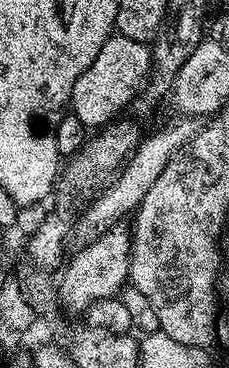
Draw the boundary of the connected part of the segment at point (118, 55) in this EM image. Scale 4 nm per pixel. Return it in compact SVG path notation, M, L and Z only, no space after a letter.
M113 35L105 47L97 51L97 59L93 59L93 63L89 63L89 67L85 67L81 77L73 83L70 112L75 113L88 130L98 130L112 122L122 109L126 110L130 106L152 72L151 45L148 42Z

